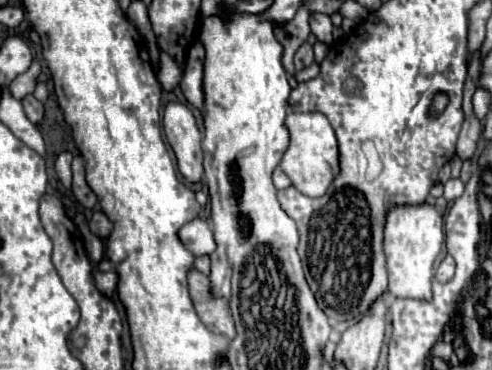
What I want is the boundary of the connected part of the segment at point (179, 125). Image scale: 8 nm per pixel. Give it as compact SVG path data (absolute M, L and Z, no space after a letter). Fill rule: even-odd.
M169 103L165 107L165 115L163 115L163 131L165 131L165 137L171 145L171 149L175 151L177 167L179 167L181 175L185 177L185 181L199 183L203 177L203 149L201 149L201 133L199 133L193 113L183 103Z

